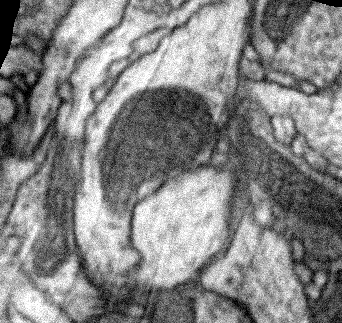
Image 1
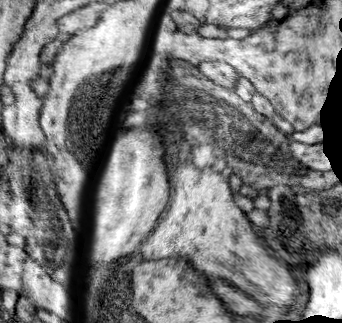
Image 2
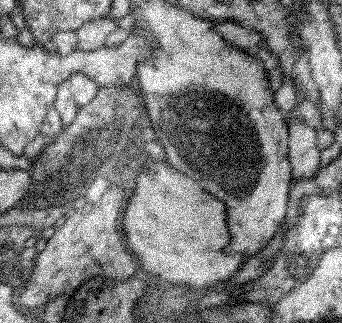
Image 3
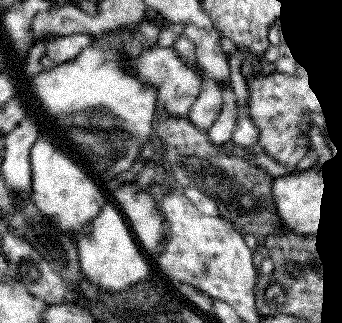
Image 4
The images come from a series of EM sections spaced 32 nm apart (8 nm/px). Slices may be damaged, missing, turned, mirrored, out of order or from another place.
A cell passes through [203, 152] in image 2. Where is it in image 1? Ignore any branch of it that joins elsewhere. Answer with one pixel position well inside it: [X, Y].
[263, 213]

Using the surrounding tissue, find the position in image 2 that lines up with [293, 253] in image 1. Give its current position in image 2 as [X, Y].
[230, 188]

